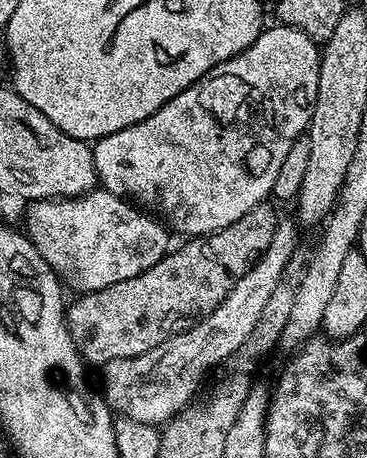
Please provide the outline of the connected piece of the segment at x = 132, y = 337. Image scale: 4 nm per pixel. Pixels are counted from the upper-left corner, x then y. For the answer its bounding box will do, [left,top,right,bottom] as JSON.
[64,203,280,367]

